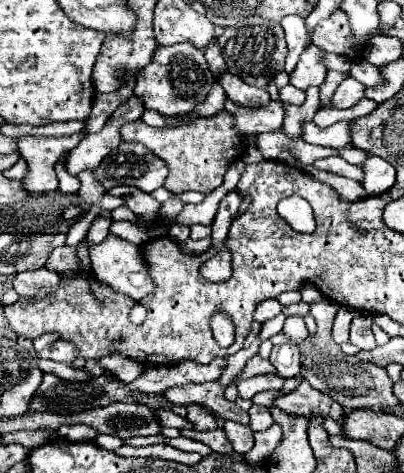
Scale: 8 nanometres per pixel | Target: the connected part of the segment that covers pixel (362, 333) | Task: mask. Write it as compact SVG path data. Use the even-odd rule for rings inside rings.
M354 313L354 319L352 319L352 327L350 327L350 343L356 345L358 349L362 351L370 351L376 347L376 341L374 341L374 335L370 331L374 323L374 317L372 315L366 315L366 313Z

